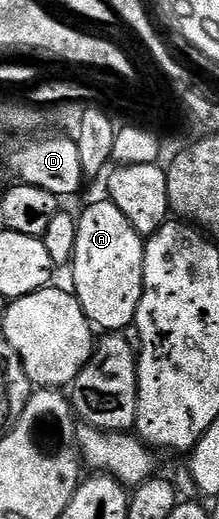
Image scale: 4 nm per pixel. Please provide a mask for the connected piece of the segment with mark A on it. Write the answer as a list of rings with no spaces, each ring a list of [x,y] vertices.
[[[102,199],[103,201],[95,201],[82,214],[78,214],[75,222],[75,250],[71,256],[71,264],[69,272],[71,272],[71,281],[73,292],[76,299],[81,303],[81,307],[85,311],[85,315],[90,319],[92,326],[99,331],[127,331],[134,326],[135,316],[137,315],[137,307],[141,303],[141,295],[143,294],[143,247],[145,244],[144,238],[139,232],[134,229],[129,223],[129,219],[125,219],[125,215],[121,215],[121,211],[109,199]]]

